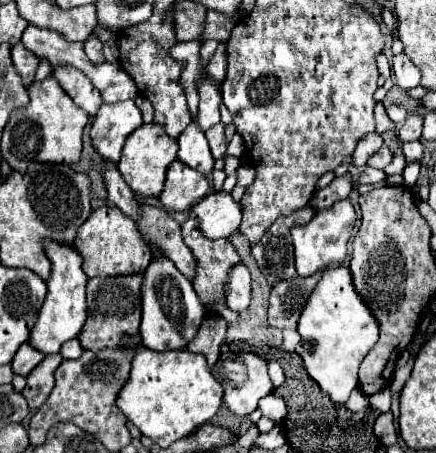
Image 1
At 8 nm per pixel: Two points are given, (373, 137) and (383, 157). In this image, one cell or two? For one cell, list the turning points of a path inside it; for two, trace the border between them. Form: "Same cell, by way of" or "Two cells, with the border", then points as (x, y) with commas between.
Two cells, with the border (367, 165), (368, 160), (370, 160), (370, 158), (384, 145)

